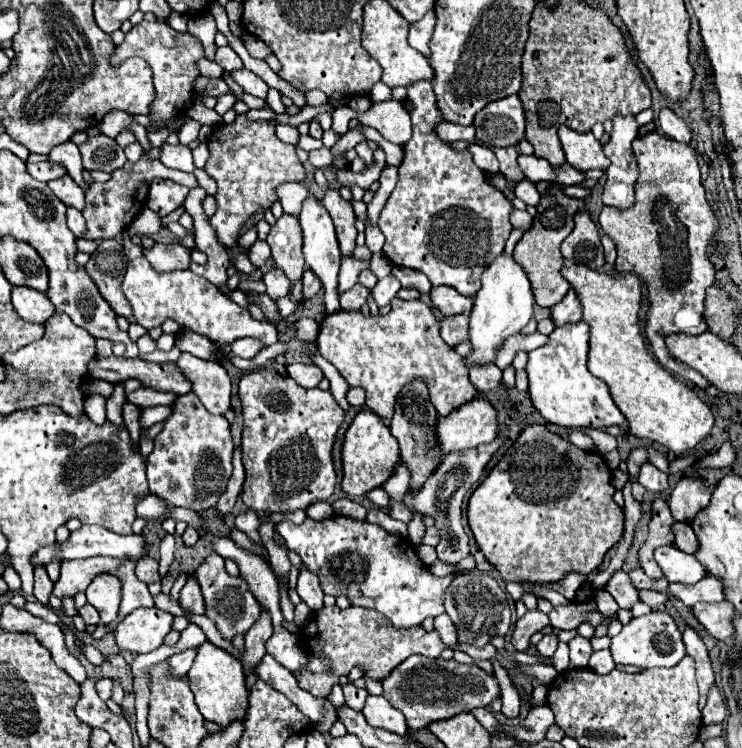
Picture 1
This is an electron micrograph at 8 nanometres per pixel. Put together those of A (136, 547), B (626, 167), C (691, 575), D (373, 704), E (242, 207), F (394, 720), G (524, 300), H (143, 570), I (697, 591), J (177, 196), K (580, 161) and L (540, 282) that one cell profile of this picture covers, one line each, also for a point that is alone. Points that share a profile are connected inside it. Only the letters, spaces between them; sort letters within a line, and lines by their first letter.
A
B
C
D F
E
G
H
I
J
K
L

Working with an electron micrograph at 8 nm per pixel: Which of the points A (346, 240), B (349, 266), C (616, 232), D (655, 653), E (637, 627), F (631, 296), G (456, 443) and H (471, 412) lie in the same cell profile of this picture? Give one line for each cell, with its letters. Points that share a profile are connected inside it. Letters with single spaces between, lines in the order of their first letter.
A
B
C
D E
F
G H

